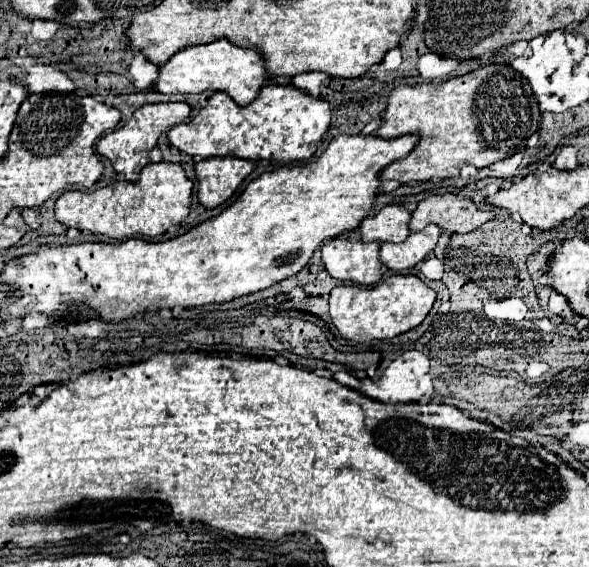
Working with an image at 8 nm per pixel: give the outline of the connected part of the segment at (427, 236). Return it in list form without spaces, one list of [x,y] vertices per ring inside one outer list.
[[[427,225],[423,231],[411,233],[403,243],[383,243],[379,259],[395,273],[411,269],[435,249],[439,235],[441,229],[437,229],[437,225]]]

